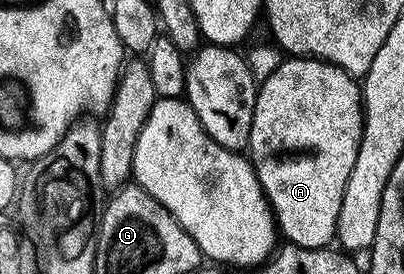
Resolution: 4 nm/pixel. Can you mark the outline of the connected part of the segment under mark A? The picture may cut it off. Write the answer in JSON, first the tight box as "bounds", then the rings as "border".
{"bounds":[248,56,362,249],"border":[[[287,56],[282,65],[276,67],[272,75],[258,86],[256,111],[252,119],[252,131],[248,146],[248,157],[254,167],[258,182],[266,192],[266,199],[274,211],[274,219],[281,236],[291,245],[298,245],[301,249],[324,249],[335,240],[338,231],[338,216],[344,199],[344,187],[348,183],[348,175],[352,175],[352,167],[356,163],[356,155],[362,138],[362,91],[359,82],[349,73],[345,73],[339,65],[331,61],[319,61],[316,57]]]}

